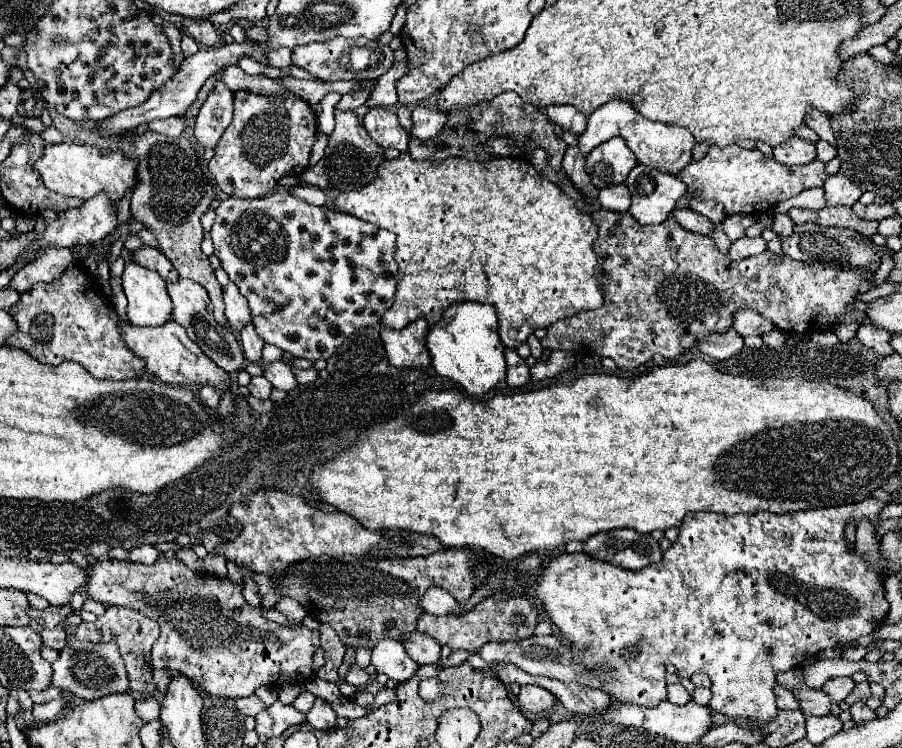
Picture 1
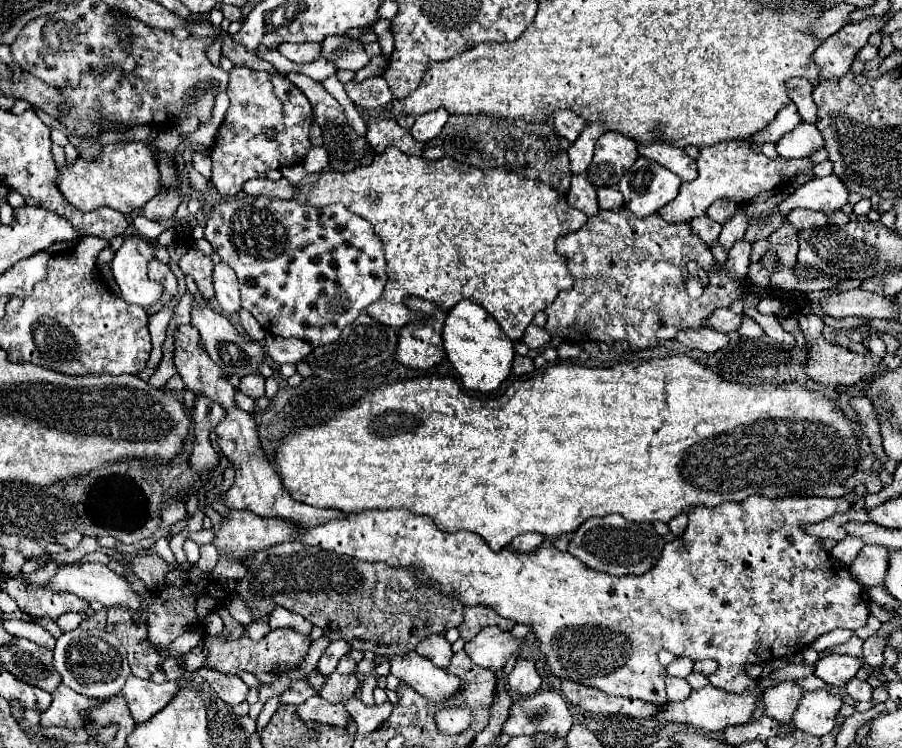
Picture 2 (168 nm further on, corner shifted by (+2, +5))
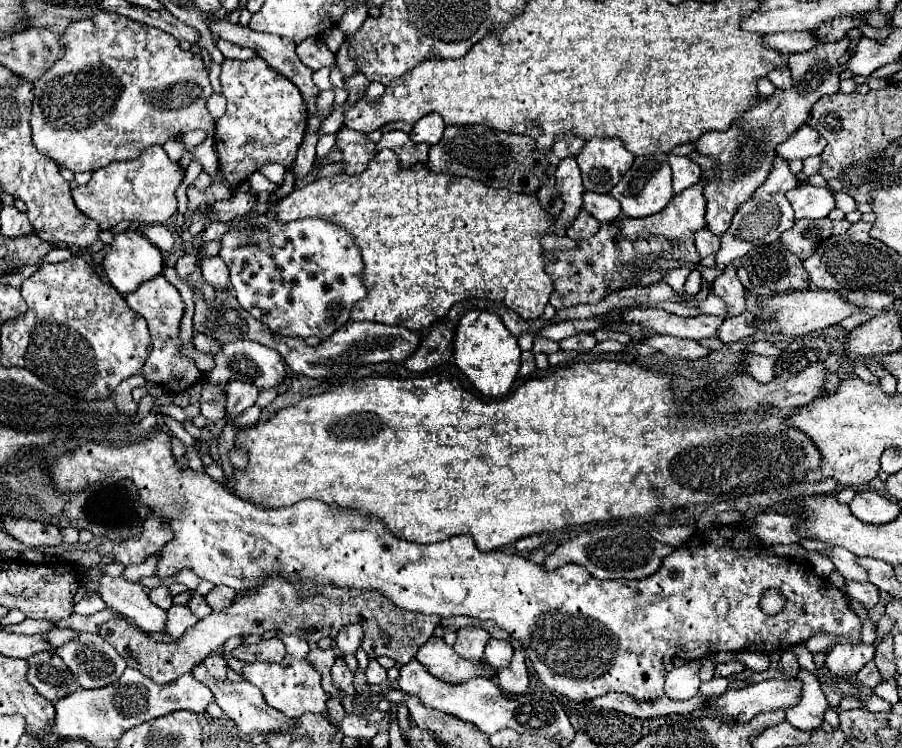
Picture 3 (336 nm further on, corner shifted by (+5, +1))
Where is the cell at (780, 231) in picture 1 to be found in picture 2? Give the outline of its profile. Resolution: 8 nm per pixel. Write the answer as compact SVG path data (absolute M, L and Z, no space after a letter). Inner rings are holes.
M785 219L783 225L771 233L769 237L771 247L765 253L765 257L761 259L761 263L769 269L769 273L775 273L775 269L779 265L787 265L787 267L795 267L797 265L797 231L795 227L791 227L791 223Z

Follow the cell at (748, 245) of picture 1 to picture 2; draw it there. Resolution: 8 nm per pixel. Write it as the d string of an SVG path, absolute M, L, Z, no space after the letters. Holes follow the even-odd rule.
M741 239L729 251L729 259L727 259L725 267L729 269L731 277L735 277L735 279L747 277L747 267L749 267L749 257L751 257L751 245L753 243Z

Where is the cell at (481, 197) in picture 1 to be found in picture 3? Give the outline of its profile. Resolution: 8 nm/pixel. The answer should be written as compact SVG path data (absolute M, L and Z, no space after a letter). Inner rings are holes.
M380 151L374 155L374 159L368 163L366 171L362 175L332 175L332 177L322 177L314 183L308 183L302 189L294 189L290 195L282 197L276 203L276 219L280 223L288 223L288 221L296 221L296 219L306 219L306 217L318 217L324 221L332 221L334 225L346 229L354 243L360 247L362 253L362 261L364 261L364 277L362 283L368 289L368 295L364 299L360 299L352 311L350 311L350 319L352 321L376 321L376 323L400 323L402 327L408 327L410 331L424 331L428 329L428 325L440 317L444 317L450 307L456 301L462 299L490 299L490 301L502 301L506 303L506 307L512 311L516 311L522 319L538 319L544 313L544 307L550 299L552 293L552 279L546 275L544 271L544 259L542 259L542 247L540 247L540 237L546 235L546 229L552 225L552 217L548 217L548 213L542 211L538 199L532 199L532 195L524 195L524 193L512 193L508 189L492 189L488 185L484 185L482 181L476 179L468 179L468 177L454 177L454 175L440 175L430 171L428 167L422 165L412 165L408 169L400 169L396 153L394 151Z

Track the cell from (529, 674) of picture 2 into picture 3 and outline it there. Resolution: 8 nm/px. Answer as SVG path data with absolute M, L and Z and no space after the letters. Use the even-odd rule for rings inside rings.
M516 649L510 665L498 671L498 683L510 695L520 695L528 691L528 671L526 671L522 649Z

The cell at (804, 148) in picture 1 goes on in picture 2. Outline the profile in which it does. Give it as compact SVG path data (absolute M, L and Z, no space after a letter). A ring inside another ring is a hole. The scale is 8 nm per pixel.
M799 123L793 131L785 133L777 143L777 153L787 159L811 157L815 151L823 147L823 137L819 129L811 123Z

